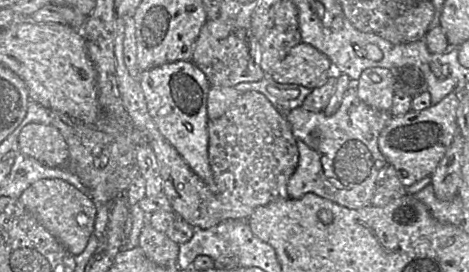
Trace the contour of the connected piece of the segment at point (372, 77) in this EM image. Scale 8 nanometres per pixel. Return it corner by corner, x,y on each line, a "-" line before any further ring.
384,67
367,68
353,83
363,102
374,108
390,111
396,92
395,70

